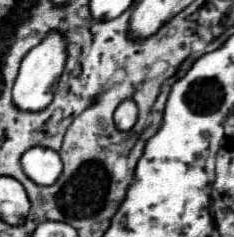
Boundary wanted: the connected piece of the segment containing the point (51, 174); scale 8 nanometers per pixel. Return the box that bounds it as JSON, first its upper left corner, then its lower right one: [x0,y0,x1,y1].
[22,148,62,186]

